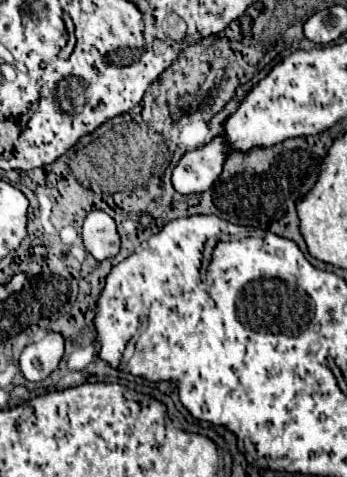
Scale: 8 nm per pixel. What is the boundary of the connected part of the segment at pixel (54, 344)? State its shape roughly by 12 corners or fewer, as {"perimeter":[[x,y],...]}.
{"perimeter":[[50,331],[20,355],[28,381],[46,379],[64,355],[64,337]]}

